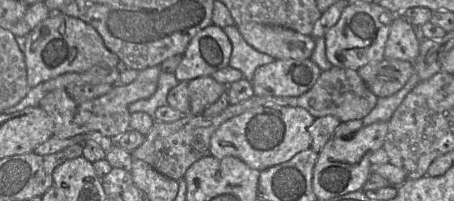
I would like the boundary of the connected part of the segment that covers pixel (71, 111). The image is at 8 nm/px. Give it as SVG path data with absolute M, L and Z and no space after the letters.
M159 66L140 70L133 82L126 85L113 85L106 94L87 101L73 99L64 89L53 90L42 98L39 102L39 107L52 119L54 123L53 136L57 138L66 139L98 131L115 141L116 138L130 129L131 113L129 112L129 105L138 100L149 98L154 94L160 73L161 69Z

